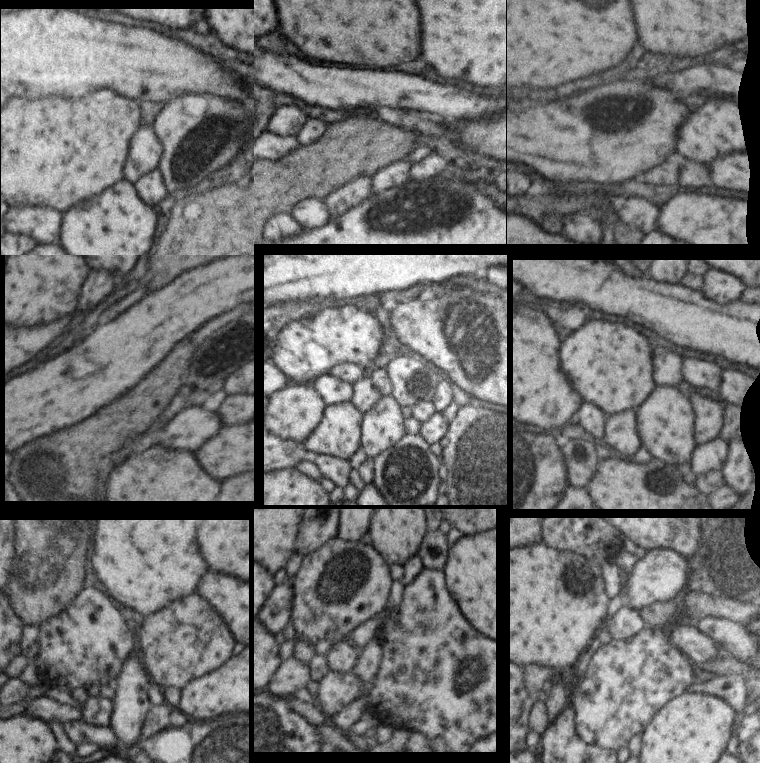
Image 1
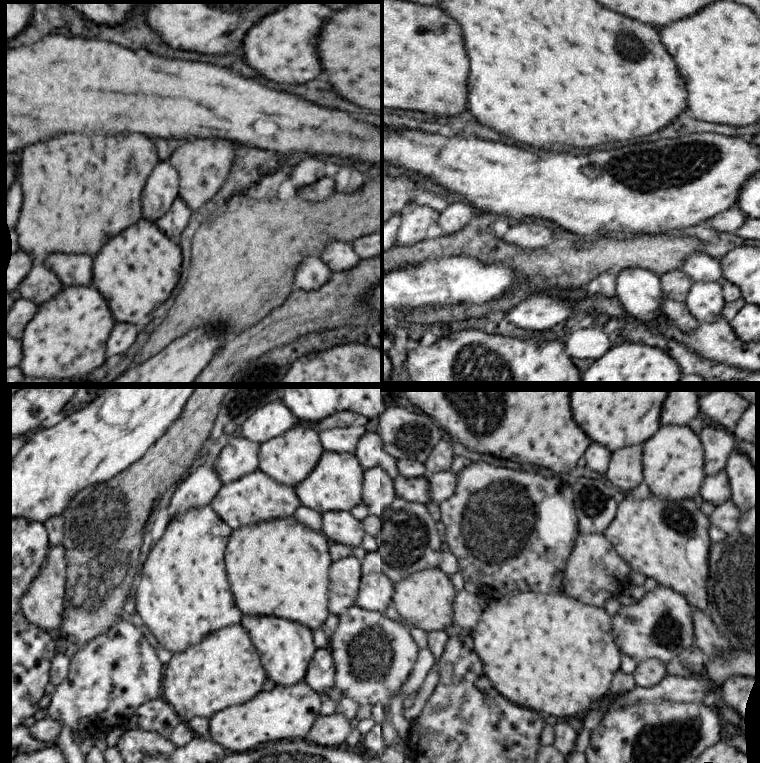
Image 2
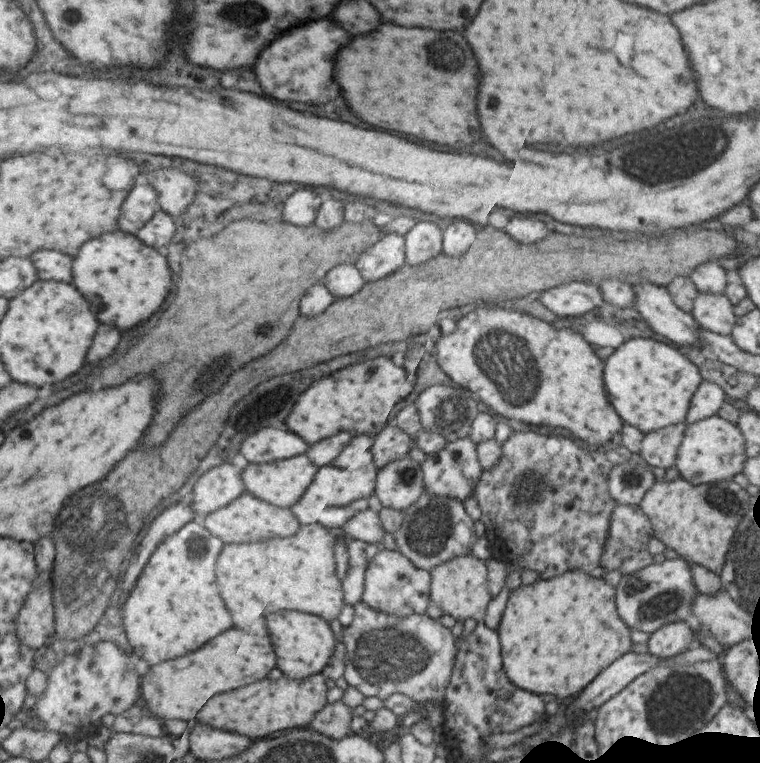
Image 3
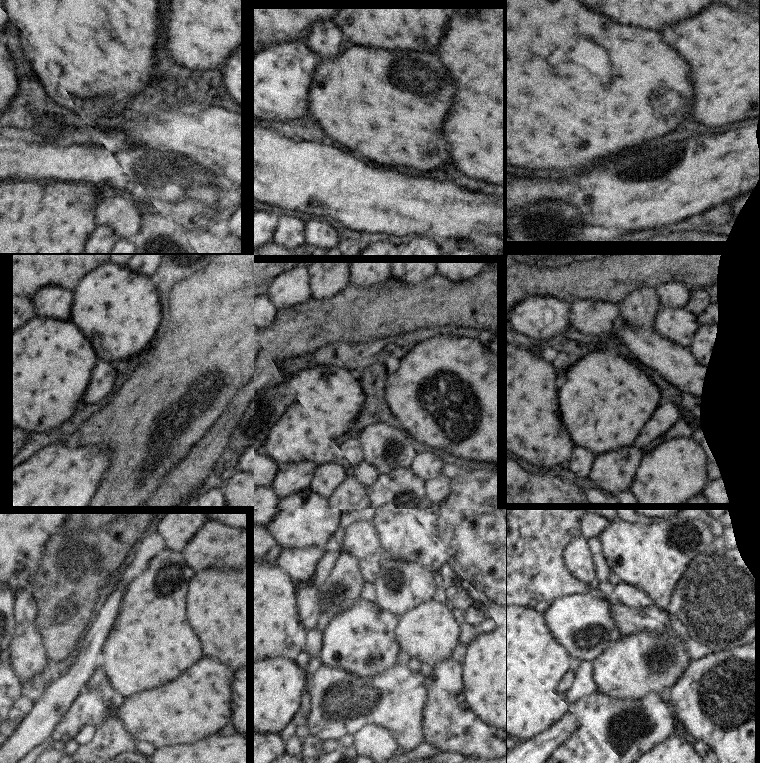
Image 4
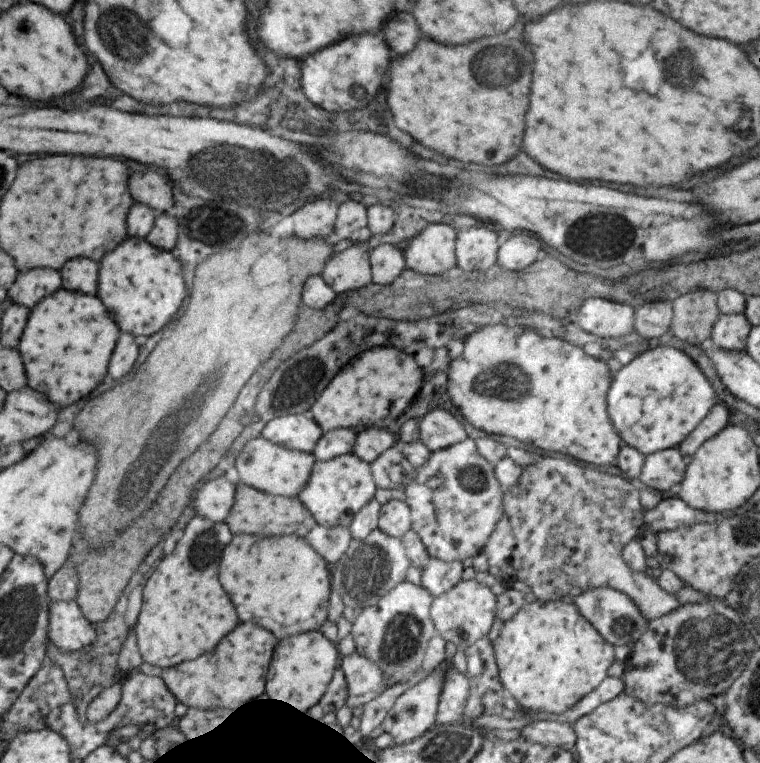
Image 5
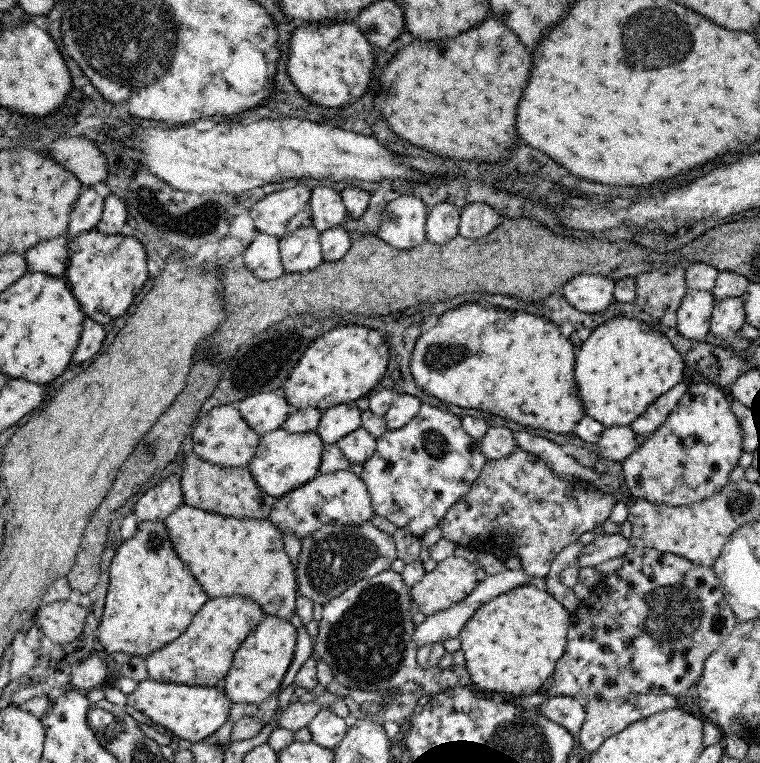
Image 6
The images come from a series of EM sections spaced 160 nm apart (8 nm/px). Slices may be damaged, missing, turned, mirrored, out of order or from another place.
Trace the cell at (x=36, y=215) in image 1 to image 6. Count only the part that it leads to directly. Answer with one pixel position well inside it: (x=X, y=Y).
(x=51, y=259)

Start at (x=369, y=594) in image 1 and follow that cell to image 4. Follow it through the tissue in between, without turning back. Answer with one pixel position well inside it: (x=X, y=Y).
(x=341, y=705)

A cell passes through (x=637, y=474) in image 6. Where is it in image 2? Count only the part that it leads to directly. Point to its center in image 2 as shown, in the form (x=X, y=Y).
(x=673, y=462)

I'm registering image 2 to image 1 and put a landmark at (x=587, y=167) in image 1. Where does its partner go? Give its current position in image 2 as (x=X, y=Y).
(x=624, y=216)

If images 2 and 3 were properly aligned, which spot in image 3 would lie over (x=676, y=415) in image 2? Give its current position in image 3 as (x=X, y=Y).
(x=699, y=403)

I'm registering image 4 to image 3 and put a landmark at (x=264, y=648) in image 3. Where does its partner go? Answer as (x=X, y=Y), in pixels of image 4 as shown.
(x=220, y=696)

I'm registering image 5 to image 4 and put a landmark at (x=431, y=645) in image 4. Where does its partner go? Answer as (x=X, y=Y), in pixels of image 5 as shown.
(x=459, y=617)

